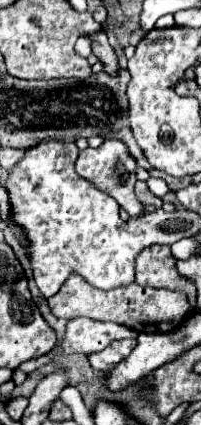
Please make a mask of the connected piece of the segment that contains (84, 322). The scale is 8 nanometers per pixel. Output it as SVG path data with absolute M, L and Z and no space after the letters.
M77 317L67 323L65 341L59 347L63 353L97 353L109 347L113 341L133 337L133 329L119 323L93 321L89 317Z

